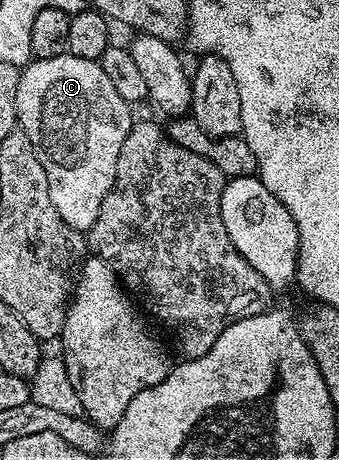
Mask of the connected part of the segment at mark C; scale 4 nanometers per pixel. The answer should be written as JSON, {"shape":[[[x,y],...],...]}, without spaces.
{"shape":[[[67,53],[50,60],[37,58],[21,69],[16,121],[19,129],[30,136],[30,144],[34,144],[38,160],[42,160],[42,168],[46,168],[50,200],[54,200],[58,216],[62,216],[70,228],[87,232],[94,220],[98,220],[98,208],[102,208],[102,200],[114,184],[118,152],[122,152],[122,144],[134,121],[132,110],[130,103],[118,96],[114,83],[106,77],[106,72],[102,72],[97,60],[82,60]]]}

